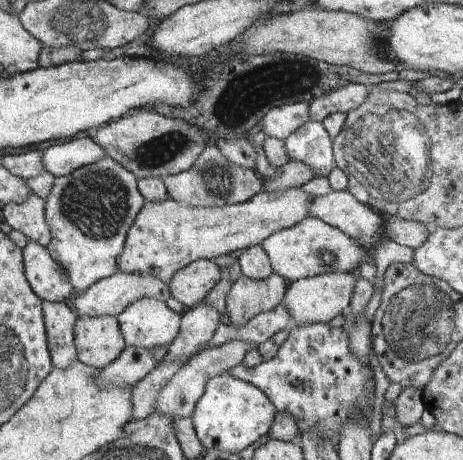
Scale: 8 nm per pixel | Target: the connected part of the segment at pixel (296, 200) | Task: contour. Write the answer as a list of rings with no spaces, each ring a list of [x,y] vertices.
[[[300,186],[278,190],[278,192],[262,190],[246,202],[221,207],[191,207],[176,202],[176,199],[170,197],[160,202],[148,201],[140,210],[127,234],[126,245],[118,258],[119,270],[128,274],[153,274],[165,283],[169,283],[176,272],[195,260],[210,260],[230,254],[235,250],[244,250],[244,248],[260,245],[271,234],[299,225],[300,222],[311,216],[311,206],[314,201],[315,197],[302,190]]]

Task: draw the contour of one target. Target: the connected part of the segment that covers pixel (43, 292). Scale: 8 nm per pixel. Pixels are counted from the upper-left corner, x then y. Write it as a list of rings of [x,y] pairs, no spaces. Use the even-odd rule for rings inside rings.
[[[27,242],[24,247],[24,262],[27,265],[31,289],[45,301],[66,301],[75,290],[59,261],[48,247],[42,246],[39,242]]]

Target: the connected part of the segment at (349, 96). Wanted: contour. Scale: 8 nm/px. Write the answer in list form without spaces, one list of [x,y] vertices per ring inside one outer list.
[[[350,83],[342,88],[332,90],[311,102],[310,121],[322,122],[334,113],[349,113],[356,110],[369,95],[371,87],[360,83]]]

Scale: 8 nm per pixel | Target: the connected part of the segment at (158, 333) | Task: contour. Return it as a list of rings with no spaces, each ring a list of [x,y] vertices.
[[[153,298],[136,300],[117,318],[126,339],[126,346],[169,346],[179,336],[180,314],[172,312],[164,302]]]

